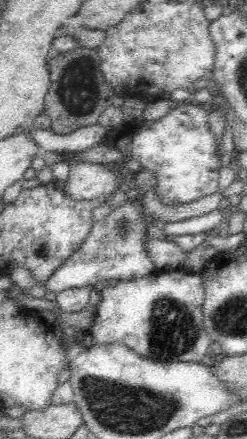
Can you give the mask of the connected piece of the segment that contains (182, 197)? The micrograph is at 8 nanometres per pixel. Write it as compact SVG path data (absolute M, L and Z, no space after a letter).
M192 100L174 104L166 115L144 121L131 141L133 159L140 162L140 169L147 169L156 176L155 193L166 205L182 205L218 191L218 149L216 139L208 128L209 105Z

